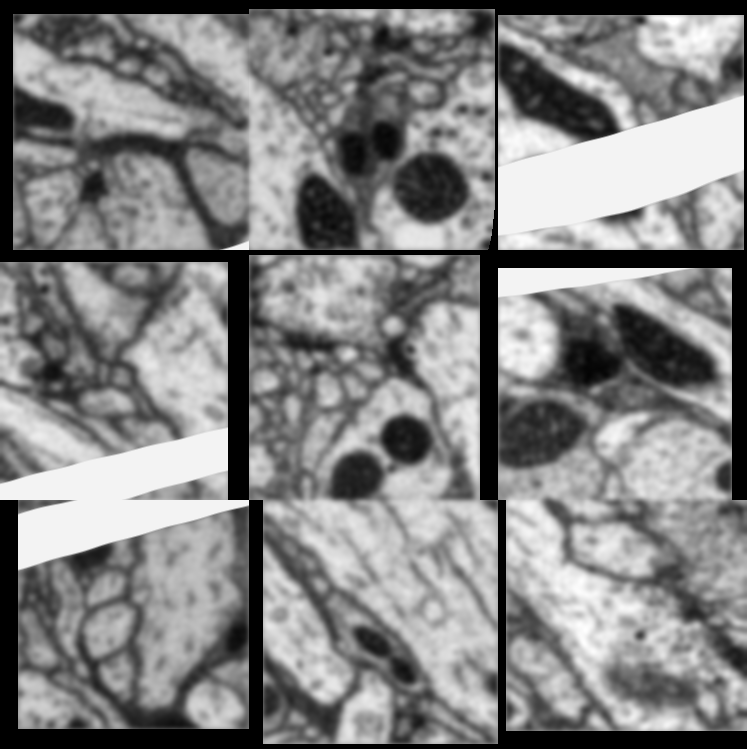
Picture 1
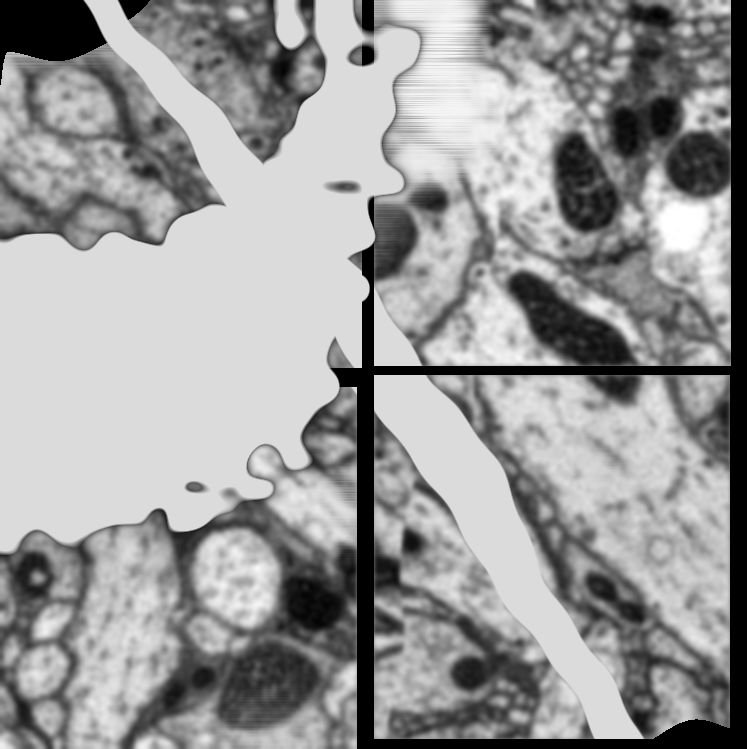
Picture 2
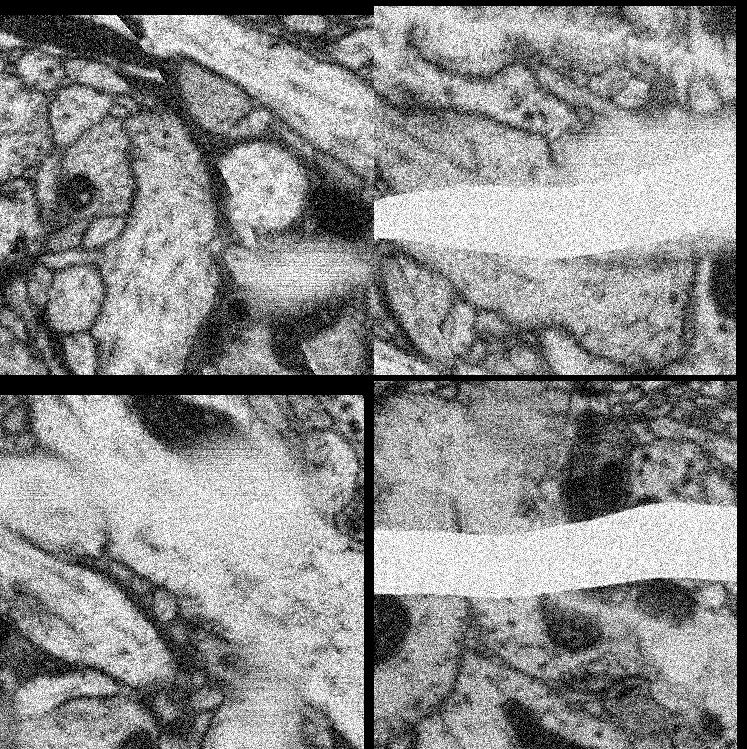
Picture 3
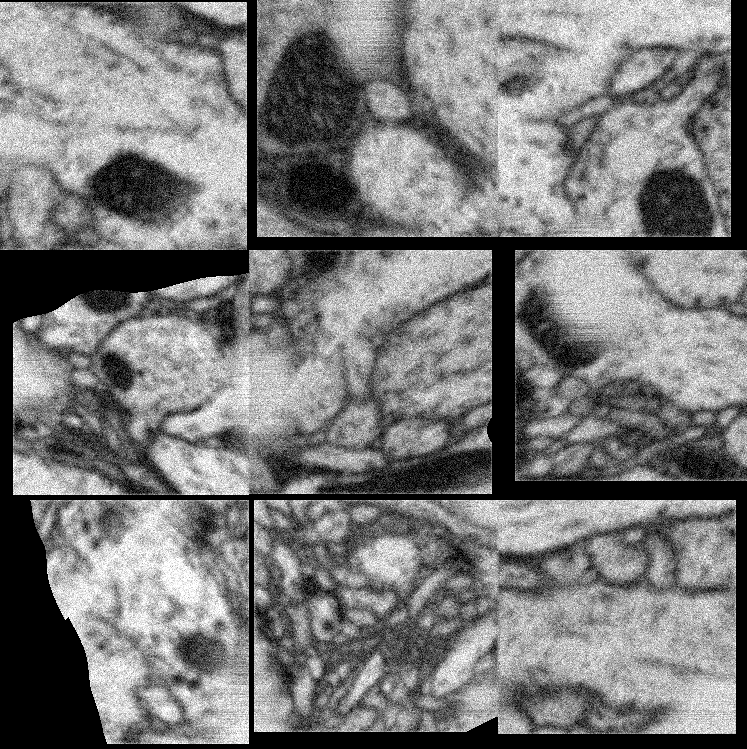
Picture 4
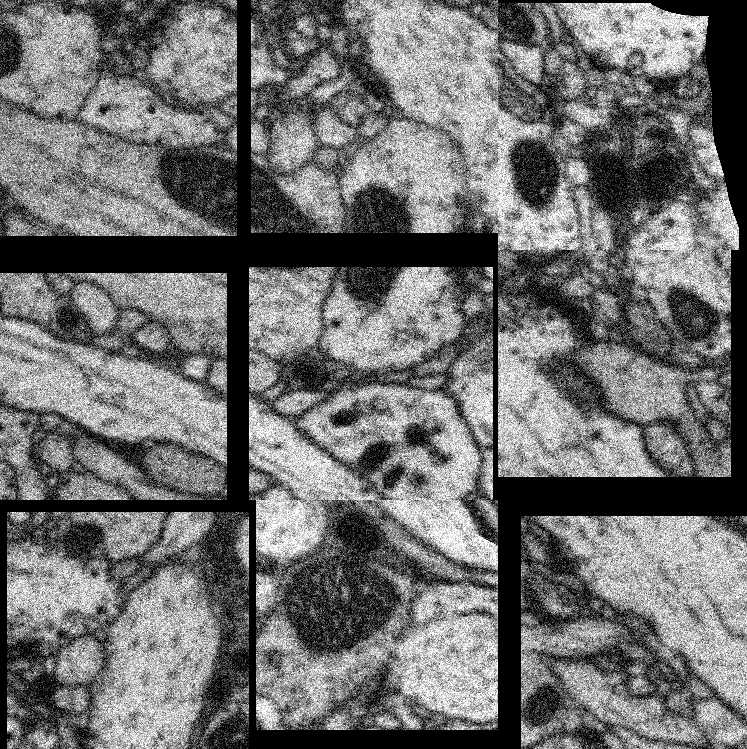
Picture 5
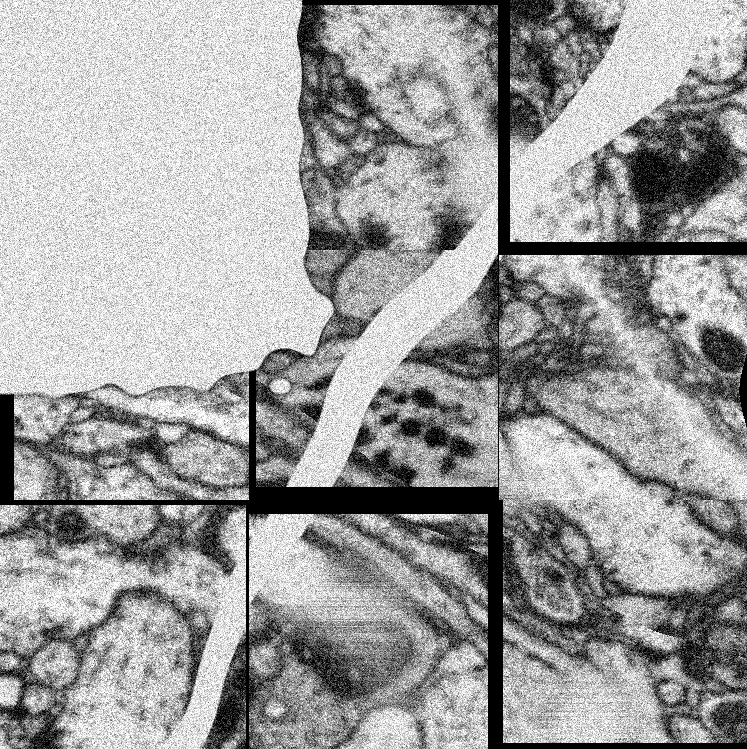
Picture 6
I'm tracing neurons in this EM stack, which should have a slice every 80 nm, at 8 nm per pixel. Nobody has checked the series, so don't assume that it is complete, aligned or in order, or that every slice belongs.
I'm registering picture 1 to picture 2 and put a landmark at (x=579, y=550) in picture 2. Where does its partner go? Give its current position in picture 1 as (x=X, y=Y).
(x=345, y=605)

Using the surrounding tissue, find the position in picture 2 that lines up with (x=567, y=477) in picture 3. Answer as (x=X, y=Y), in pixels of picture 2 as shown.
(x=619, y=107)

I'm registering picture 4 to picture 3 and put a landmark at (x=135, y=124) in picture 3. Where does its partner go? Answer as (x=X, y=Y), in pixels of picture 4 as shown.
(x=298, y=430)

